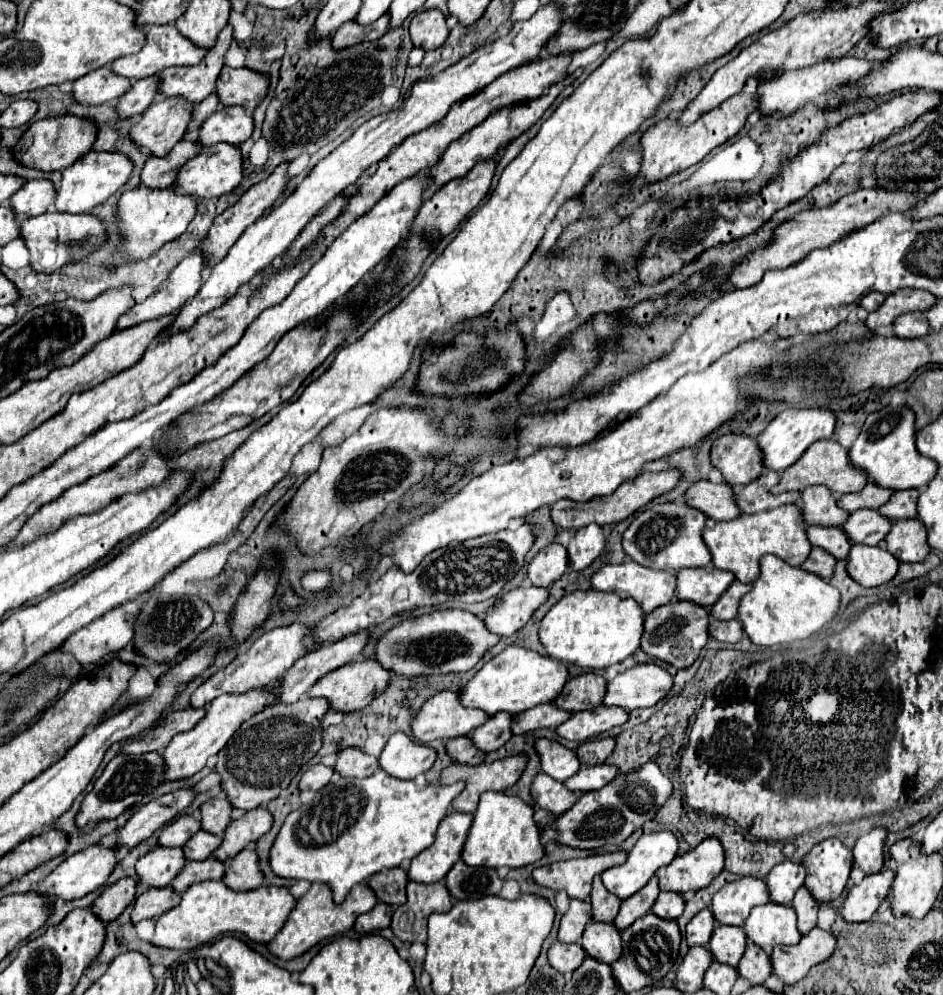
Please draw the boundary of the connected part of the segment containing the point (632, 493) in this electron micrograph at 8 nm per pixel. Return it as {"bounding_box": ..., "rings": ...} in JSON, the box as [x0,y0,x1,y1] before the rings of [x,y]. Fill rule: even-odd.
{"bounding_box":[552,468,682,530],"rings":[[[670,468],[670,470],[662,470],[662,472],[644,472],[636,480],[620,484],[618,490],[614,494],[610,494],[610,496],[592,498],[588,502],[572,502],[570,498],[564,498],[564,500],[556,502],[552,506],[552,520],[556,522],[556,526],[560,530],[582,528],[582,526],[586,526],[590,522],[596,522],[600,526],[606,526],[606,524],[612,524],[612,522],[620,522],[620,520],[632,516],[642,506],[646,506],[650,500],[654,500],[654,498],[670,492],[672,488],[676,488],[676,484],[680,480],[682,480],[682,472],[678,468]]]}

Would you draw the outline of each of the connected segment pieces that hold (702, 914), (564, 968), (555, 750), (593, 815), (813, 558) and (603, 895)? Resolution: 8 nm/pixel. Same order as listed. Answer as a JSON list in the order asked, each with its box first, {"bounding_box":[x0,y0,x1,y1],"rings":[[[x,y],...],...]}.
[{"bounding_box":[686,908,716,946],"rings":[[[704,908],[700,910],[686,926],[686,940],[688,946],[702,946],[708,944],[708,938],[712,938],[712,930],[716,926],[716,920],[712,920],[712,910]]]},{"bounding_box":[548,940,586,974],"rings":[[[556,940],[556,942],[550,946],[550,950],[548,950],[548,960],[550,960],[550,964],[552,964],[558,972],[562,972],[562,974],[574,972],[574,970],[582,964],[584,958],[586,958],[586,954],[584,954],[584,948],[582,948],[580,944],[564,944],[564,942]]]},{"bounding_box":[536,738,580,782],"rings":[[[540,738],[536,740],[536,750],[542,758],[542,772],[550,774],[558,782],[566,782],[580,770],[580,758],[576,758],[576,752],[560,742]]]},{"bounding_box":[548,762,672,848],"rings":[[[648,762],[638,770],[628,774],[618,774],[610,784],[600,790],[584,792],[580,800],[562,816],[556,818],[554,824],[548,828],[560,830],[560,844],[572,848],[602,848],[602,846],[618,846],[622,844],[634,830],[642,828],[650,822],[660,806],[672,796],[672,782],[668,776],[662,774],[656,762]]]},{"bounding_box":[802,548,836,580],"rings":[[[812,548],[808,560],[802,564],[802,568],[806,572],[818,574],[818,576],[830,580],[834,574],[834,568],[836,568],[836,558],[832,558],[832,554],[824,554],[824,550],[820,550],[820,548]]]},{"bounding_box":[592,876,620,922],"rings":[[[596,876],[594,878],[594,886],[592,886],[592,908],[594,908],[594,920],[598,922],[614,922],[618,910],[620,910],[620,898],[608,894],[608,890],[604,890],[602,878]]]}]

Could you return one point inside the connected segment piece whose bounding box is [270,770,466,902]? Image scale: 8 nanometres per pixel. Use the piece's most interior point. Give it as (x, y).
(348, 832)

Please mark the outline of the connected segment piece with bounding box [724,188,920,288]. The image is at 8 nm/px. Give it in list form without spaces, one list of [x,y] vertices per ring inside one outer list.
[[[860,188],[860,190],[852,192],[852,194],[846,194],[844,198],[840,198],[830,208],[800,212],[798,216],[794,216],[792,220],[788,220],[780,228],[776,228],[776,236],[774,236],[774,240],[768,246],[758,248],[752,254],[748,254],[744,258],[744,262],[734,268],[734,272],[730,274],[730,278],[728,278],[724,288],[732,288],[732,286],[734,288],[748,288],[748,286],[754,286],[754,284],[760,282],[760,278],[762,278],[762,274],[766,270],[786,268],[790,264],[796,264],[804,256],[808,256],[812,250],[828,248],[836,240],[844,238],[848,232],[864,228],[866,224],[874,222],[876,218],[880,218],[880,216],[884,216],[888,212],[894,212],[894,210],[910,212],[916,206],[918,200],[920,200],[918,192],[886,190],[886,188]]]

